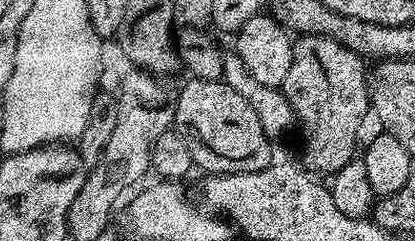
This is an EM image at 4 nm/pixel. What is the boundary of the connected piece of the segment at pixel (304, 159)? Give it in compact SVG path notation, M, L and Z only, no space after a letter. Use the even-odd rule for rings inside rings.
M298 35L293 40L293 61L291 70L287 70L287 78L282 82L281 91L293 111L296 127L301 128L300 163L310 173L338 172L347 162L354 159L357 148L357 135L365 124L365 115L370 115L369 86L367 83L367 64L359 54L355 54L347 46L343 46L330 36Z

